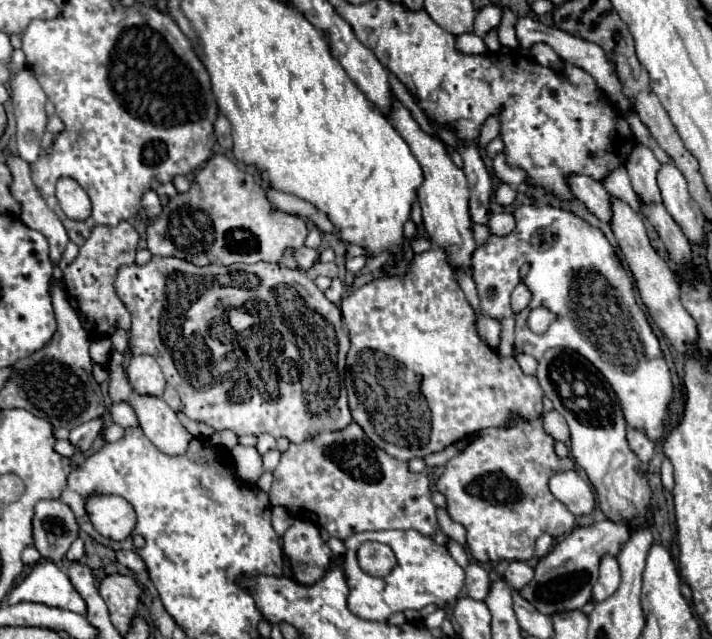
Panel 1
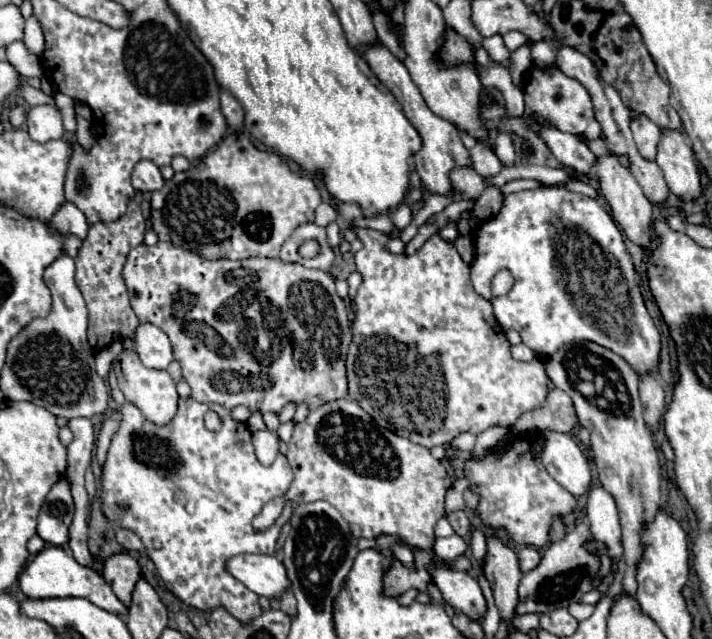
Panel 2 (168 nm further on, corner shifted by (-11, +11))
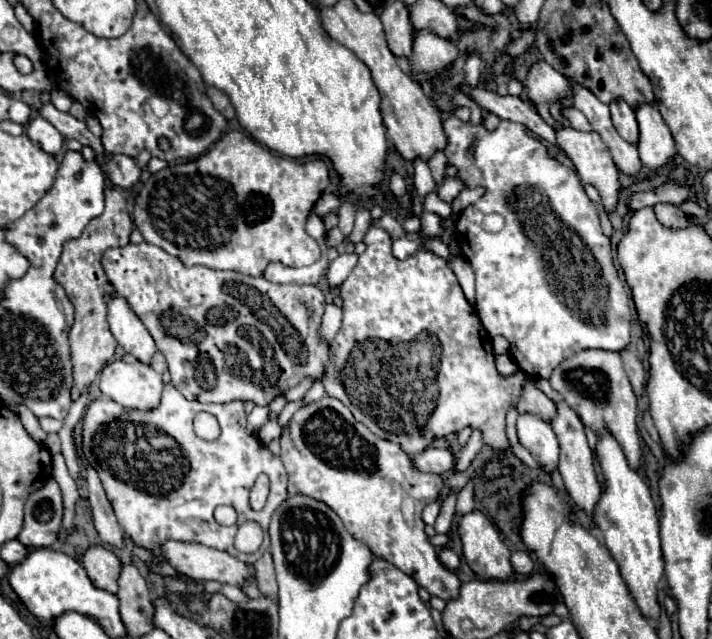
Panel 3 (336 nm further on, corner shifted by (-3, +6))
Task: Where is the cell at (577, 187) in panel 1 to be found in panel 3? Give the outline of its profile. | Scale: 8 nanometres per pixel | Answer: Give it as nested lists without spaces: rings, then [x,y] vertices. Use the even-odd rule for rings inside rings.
[[[462,87],[464,93],[472,95],[472,99],[486,111],[492,111],[496,113],[500,119],[508,119],[508,121],[514,121],[514,123],[520,123],[524,125],[528,131],[536,133],[540,139],[552,143],[552,145],[558,145],[556,143],[556,131],[538,115],[538,111],[534,107],[530,107],[528,103],[524,103],[520,97],[512,97],[512,95],[506,95],[506,97],[500,97],[496,93],[490,93],[490,91],[482,91],[482,89],[468,89],[468,87]]]

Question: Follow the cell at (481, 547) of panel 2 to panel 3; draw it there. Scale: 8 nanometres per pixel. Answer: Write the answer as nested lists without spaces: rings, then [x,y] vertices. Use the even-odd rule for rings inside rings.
[[[469,481],[467,485],[458,493],[458,503],[456,503],[456,515],[464,517],[466,513],[474,511],[474,481]]]

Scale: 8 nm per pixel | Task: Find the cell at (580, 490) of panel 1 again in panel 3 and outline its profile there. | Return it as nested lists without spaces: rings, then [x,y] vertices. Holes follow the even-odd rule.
[[[520,415],[516,429],[520,443],[532,453],[542,471],[552,475],[560,461],[560,443],[552,427],[534,415]]]

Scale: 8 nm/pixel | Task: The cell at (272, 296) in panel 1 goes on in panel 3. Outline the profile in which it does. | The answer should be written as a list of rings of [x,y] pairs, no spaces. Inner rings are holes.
[[[150,243],[108,249],[102,257],[102,267],[116,293],[128,301],[154,337],[158,351],[166,357],[172,383],[186,399],[200,403],[252,401],[266,407],[304,377],[322,381],[328,343],[320,341],[318,331],[326,299],[316,285],[276,285],[264,277],[248,277],[236,271],[216,271],[204,265],[186,267],[178,257]]]

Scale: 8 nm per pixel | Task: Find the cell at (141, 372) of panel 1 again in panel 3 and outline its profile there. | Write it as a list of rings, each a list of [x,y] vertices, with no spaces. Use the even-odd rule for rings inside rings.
[[[114,297],[108,303],[108,321],[110,321],[110,331],[116,337],[118,345],[134,355],[140,363],[150,363],[152,357],[156,355],[156,343],[144,323],[130,311],[124,299]]]

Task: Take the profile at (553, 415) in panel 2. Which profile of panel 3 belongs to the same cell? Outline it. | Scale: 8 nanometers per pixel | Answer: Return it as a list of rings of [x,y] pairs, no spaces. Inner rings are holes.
[[[528,379],[518,401],[518,413],[536,413],[536,417],[540,417],[542,421],[552,423],[556,419],[556,401],[536,389],[534,381]]]

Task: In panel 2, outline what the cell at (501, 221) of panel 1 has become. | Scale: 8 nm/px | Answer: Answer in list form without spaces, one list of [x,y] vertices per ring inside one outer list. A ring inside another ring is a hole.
[[[486,186],[482,196],[476,200],[476,204],[472,208],[472,216],[478,222],[484,222],[484,220],[496,216],[502,206],[502,200],[504,200],[504,194],[496,186]]]

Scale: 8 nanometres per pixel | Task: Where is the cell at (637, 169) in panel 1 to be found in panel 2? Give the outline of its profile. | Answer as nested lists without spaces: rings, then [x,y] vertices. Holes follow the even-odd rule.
[[[638,114],[630,122],[630,130],[634,134],[634,142],[638,146],[638,152],[644,158],[654,160],[656,158],[656,144],[660,140],[660,128],[644,114]]]

